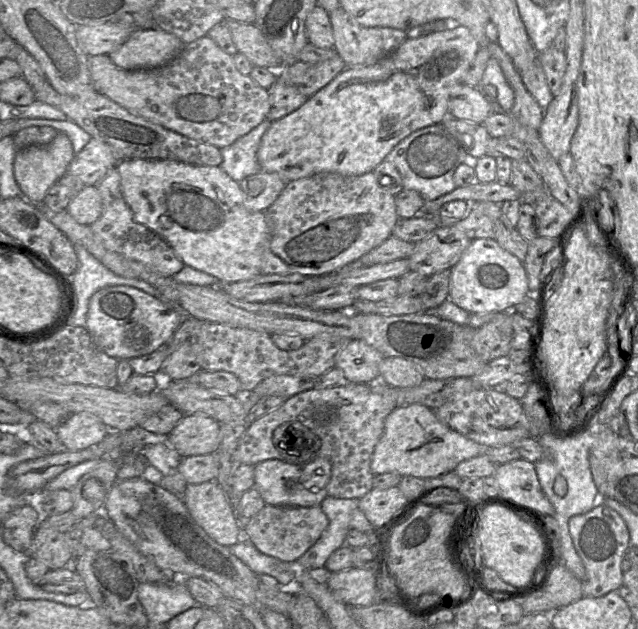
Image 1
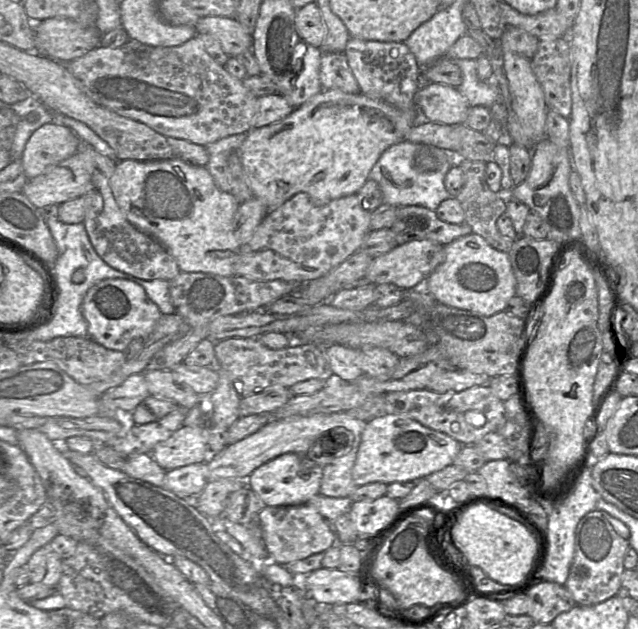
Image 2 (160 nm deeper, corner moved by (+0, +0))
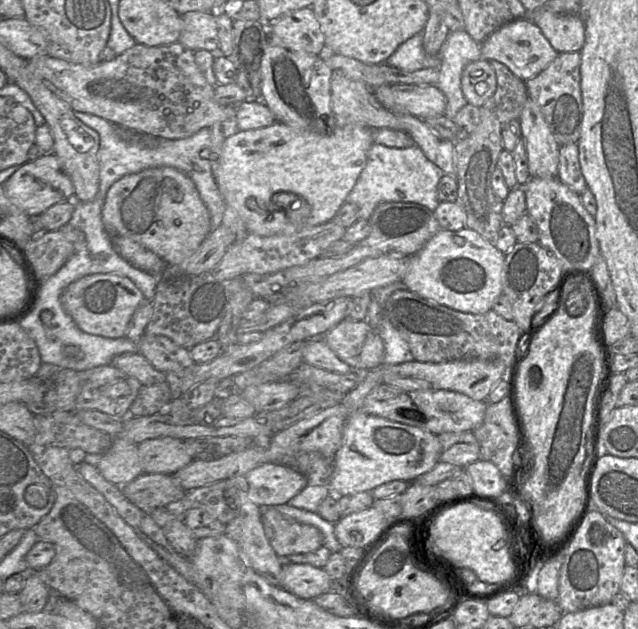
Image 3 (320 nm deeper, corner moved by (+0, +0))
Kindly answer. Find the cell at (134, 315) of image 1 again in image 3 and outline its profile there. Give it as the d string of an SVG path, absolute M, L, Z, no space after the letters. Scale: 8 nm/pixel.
M117 274L84 276L72 282L61 295L63 309L82 331L106 338L125 337L133 314L144 300L143 293L129 278Z

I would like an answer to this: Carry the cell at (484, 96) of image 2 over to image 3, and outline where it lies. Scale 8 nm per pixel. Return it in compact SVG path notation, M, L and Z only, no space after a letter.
M465 29L450 31L439 51L440 71L436 86L446 97L444 115L453 119L454 115L467 104L461 90L461 75L465 66L482 59L480 43L476 42Z

